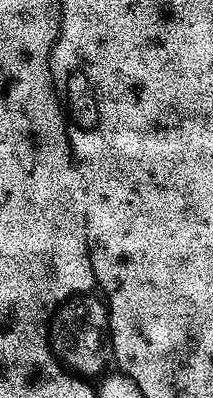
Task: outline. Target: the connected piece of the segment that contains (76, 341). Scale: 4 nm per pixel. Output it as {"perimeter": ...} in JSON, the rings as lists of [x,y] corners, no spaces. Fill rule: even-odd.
{"perimeter":[[[79,296],[58,307],[50,323],[50,349],[67,370],[79,376],[101,375],[112,362],[110,312],[101,297],[90,297],[94,296]]]}

